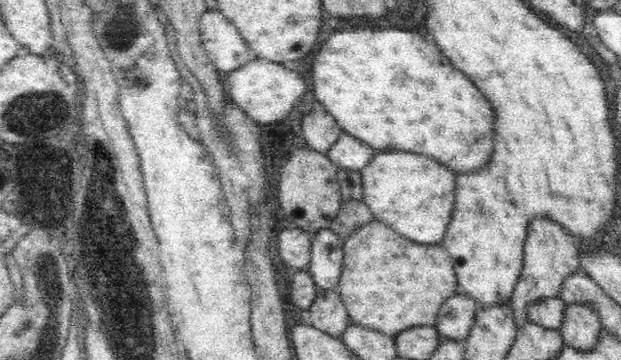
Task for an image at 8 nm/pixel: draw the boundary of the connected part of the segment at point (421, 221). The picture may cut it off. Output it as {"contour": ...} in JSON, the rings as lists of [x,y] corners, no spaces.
{"contour":[[[379,149],[373,151],[367,165],[359,169],[359,177],[363,187],[361,199],[367,203],[375,219],[419,243],[443,241],[443,233],[451,217],[451,203],[455,199],[455,171],[439,159],[423,153]]]}

